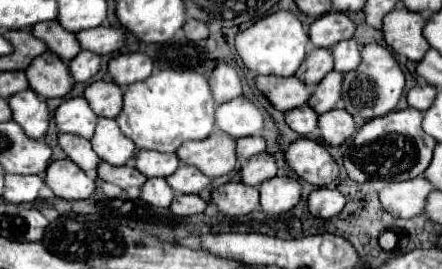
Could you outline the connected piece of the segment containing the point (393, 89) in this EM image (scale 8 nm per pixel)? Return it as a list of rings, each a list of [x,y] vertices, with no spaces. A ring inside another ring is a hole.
[[[371,43],[371,45],[365,45],[361,51],[359,69],[345,75],[345,93],[339,101],[339,107],[349,111],[353,117],[359,117],[365,121],[383,117],[397,107],[403,95],[403,89],[405,89],[405,75],[399,63],[395,61],[395,57],[391,55],[391,51],[383,45]]]

